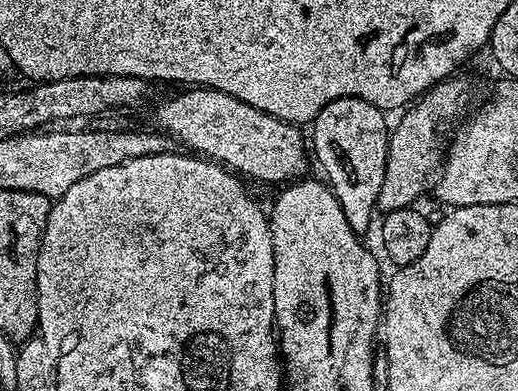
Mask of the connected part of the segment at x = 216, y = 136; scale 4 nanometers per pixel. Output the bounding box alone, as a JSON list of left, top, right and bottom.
[152,88,311,184]

